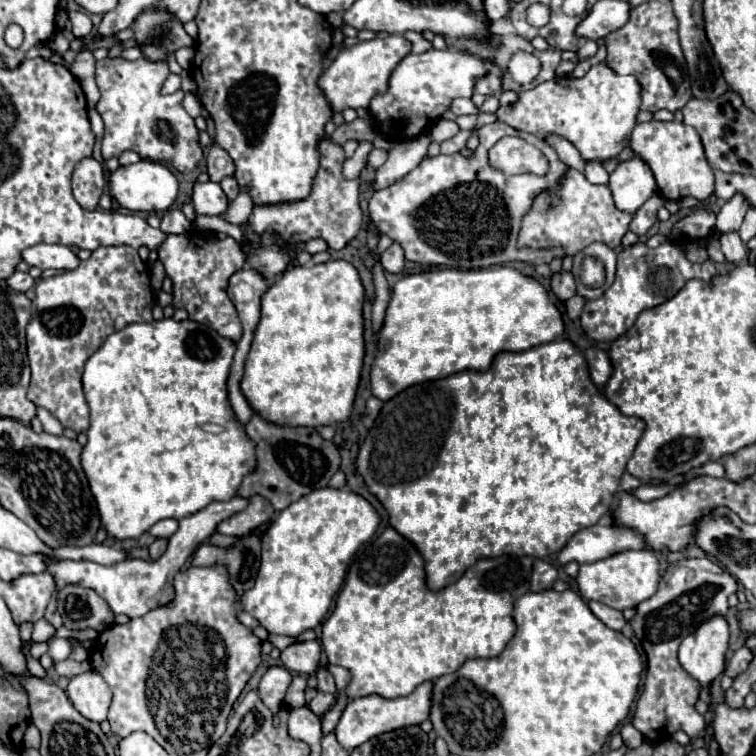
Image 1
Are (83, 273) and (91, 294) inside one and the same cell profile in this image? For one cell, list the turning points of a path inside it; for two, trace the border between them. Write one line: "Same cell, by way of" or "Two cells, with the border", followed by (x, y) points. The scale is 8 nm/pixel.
Same cell, by way of (88, 283)

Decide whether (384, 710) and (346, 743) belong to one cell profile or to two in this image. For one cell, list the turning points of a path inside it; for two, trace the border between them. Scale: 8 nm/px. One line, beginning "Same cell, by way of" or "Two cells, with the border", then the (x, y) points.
Same cell, by way of (368, 727)

